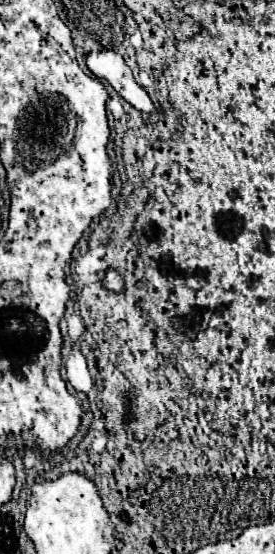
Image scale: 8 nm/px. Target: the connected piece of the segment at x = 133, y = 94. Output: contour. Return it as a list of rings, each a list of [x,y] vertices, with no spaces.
[[[110,50],[92,52],[92,54],[88,54],[86,64],[94,76],[108,82],[136,110],[140,110],[142,114],[156,112],[156,106],[152,104],[150,96],[146,94],[146,90],[140,84],[136,84],[132,70],[126,66],[126,62],[120,54],[110,52]]]

